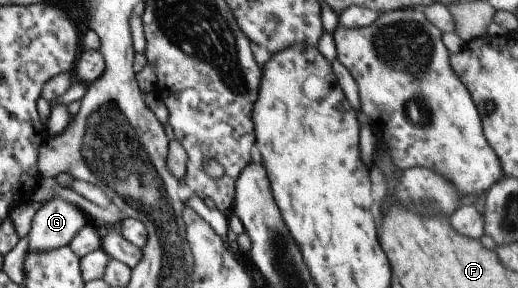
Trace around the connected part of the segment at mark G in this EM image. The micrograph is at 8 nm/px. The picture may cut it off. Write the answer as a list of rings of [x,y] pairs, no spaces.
[[[53,197],[40,204],[28,233],[28,251],[31,253],[53,251],[69,245],[75,234],[87,225],[84,211],[61,197]]]

